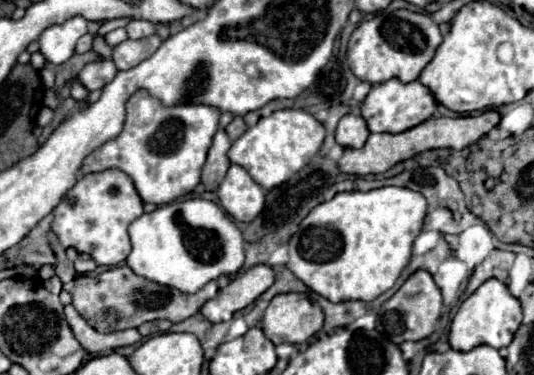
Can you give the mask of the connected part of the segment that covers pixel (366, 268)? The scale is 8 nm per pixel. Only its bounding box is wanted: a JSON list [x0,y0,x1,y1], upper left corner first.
[287,186,427,302]

